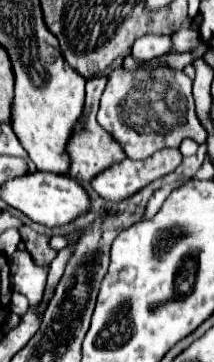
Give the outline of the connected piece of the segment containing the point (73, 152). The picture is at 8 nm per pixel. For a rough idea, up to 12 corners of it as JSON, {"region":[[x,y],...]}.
{"region":[[86,83],[84,115],[66,153],[70,175],[90,183],[126,155],[96,123],[100,89]]}

